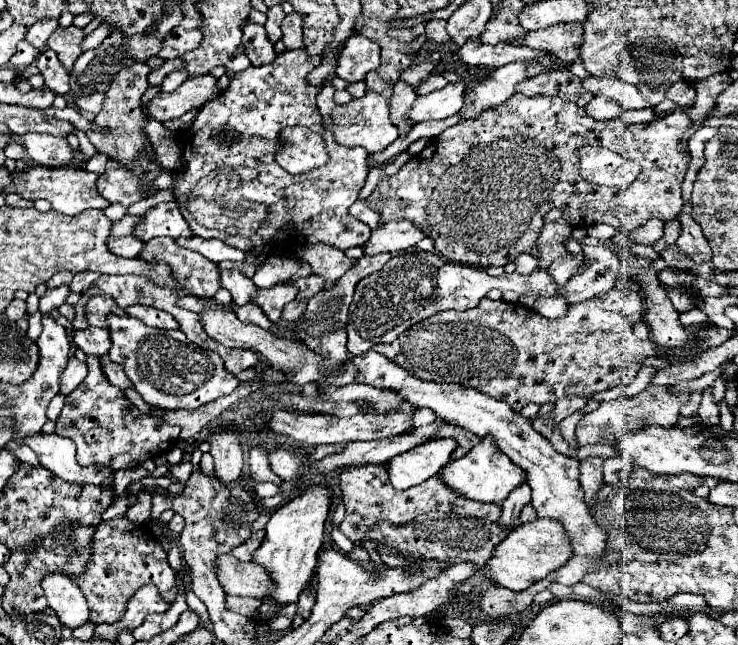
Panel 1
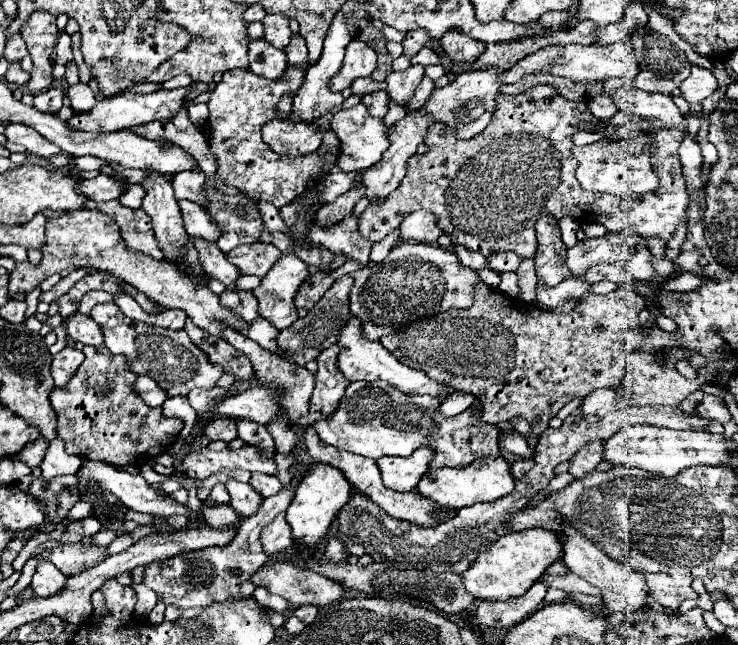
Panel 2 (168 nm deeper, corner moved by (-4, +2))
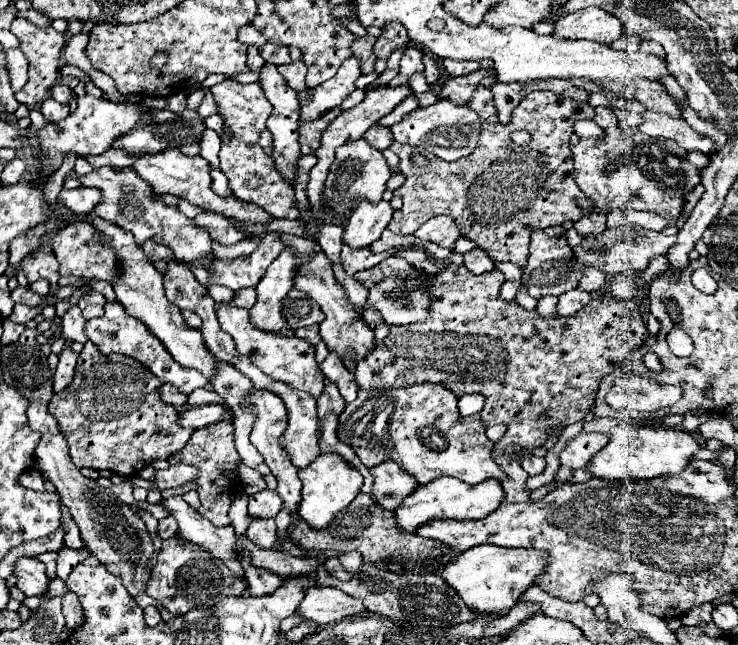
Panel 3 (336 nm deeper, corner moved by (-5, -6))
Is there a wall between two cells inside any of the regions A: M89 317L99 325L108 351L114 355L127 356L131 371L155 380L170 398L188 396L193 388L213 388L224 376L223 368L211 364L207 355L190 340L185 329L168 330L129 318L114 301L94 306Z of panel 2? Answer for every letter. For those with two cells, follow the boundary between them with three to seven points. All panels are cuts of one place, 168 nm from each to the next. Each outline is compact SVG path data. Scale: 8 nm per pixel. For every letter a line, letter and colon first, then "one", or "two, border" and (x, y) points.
A: one

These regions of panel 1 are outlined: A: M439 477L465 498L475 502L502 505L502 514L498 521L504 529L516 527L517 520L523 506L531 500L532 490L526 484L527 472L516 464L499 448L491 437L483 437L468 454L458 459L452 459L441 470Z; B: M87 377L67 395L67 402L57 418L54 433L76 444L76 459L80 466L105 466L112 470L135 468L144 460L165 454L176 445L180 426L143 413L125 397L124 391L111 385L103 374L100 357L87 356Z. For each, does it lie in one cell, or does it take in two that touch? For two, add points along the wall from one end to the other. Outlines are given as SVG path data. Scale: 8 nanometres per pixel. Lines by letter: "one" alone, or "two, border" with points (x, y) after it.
A: two, border (525, 483), (523, 482), (516, 487), (504, 499), (502, 505)
B: one

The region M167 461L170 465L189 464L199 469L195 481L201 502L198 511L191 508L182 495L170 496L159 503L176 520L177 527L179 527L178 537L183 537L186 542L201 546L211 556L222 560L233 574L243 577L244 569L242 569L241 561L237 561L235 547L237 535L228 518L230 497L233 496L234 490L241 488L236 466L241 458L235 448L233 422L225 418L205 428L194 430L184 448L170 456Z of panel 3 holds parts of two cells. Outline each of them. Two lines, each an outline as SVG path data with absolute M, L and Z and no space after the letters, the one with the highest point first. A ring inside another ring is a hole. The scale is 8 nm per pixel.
M225 418L205 428L194 430L184 448L170 456L167 461L170 465L189 464L197 466L199 473L195 482L198 486L197 492L201 502L199 513L214 526L231 525L231 520L228 518L228 509L231 505L230 497L233 496L234 490L241 488L236 466L241 458L235 448L233 422Z
M173 495L162 499L159 503L166 508L170 516L179 527L178 537L183 537L186 542L201 546L211 556L222 560L228 569L236 575L243 577L241 561L237 561L235 547L236 537L232 525L218 527L203 518L201 513L190 507L182 495Z

